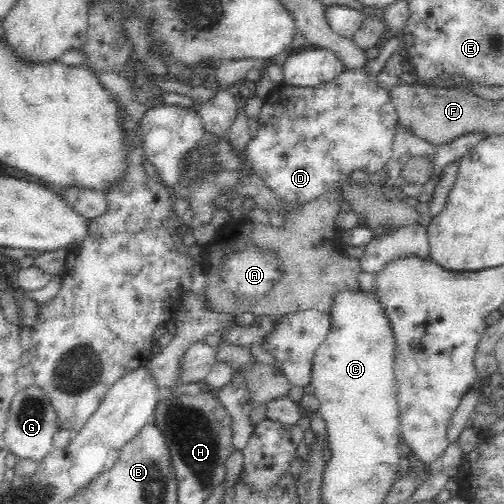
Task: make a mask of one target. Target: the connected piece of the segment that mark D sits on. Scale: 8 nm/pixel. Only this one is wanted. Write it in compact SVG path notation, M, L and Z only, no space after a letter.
M394 36L369 54L360 67L346 69L331 81L311 87L296 87L281 84L272 89L262 105L259 128L248 142L248 161L254 171L264 179L274 196L291 204L303 203L337 188L350 179L354 170L368 174L382 173L391 155L391 144L398 122L389 90L380 87L376 75L384 63L400 48L402 37Z

